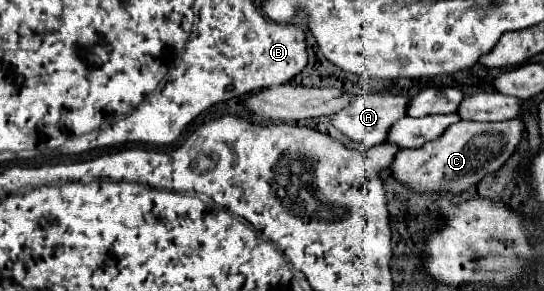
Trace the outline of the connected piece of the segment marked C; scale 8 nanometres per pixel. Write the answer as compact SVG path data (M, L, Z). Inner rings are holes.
M519 117L501 123L459 121L451 125L443 133L443 137L429 141L419 149L401 149L391 165L391 171L395 179L409 185L413 191L459 195L475 187L487 173L493 173L499 167L503 167L503 163L515 153L515 147L523 137L523 131L525 127Z

